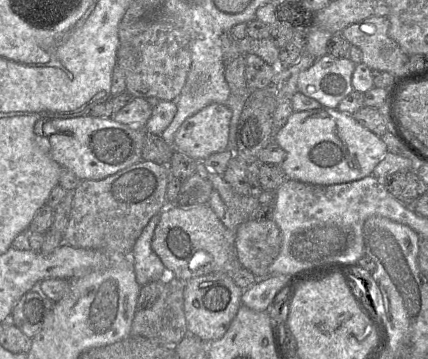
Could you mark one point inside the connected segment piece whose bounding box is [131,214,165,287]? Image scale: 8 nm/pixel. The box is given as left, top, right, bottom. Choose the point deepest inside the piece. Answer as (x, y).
(148, 267)

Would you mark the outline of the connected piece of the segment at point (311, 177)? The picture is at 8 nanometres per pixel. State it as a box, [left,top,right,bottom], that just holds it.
[274,107,388,185]

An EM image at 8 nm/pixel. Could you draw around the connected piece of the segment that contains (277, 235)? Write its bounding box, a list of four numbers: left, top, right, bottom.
[235,219,282,279]

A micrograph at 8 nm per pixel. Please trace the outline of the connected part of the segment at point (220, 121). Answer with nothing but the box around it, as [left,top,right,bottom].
[173,103,232,162]

